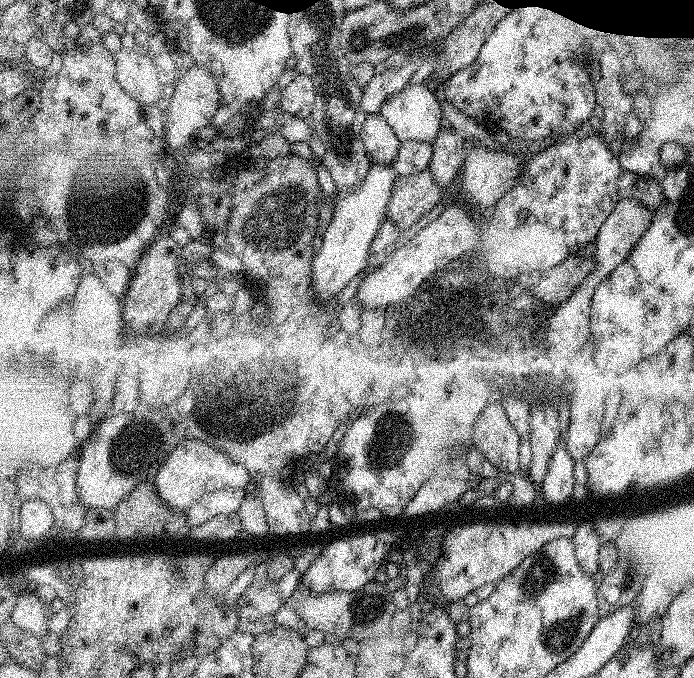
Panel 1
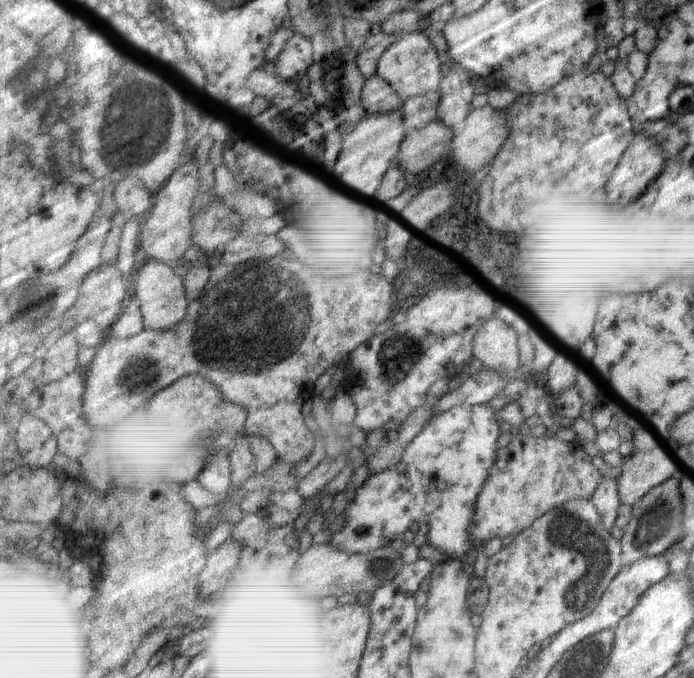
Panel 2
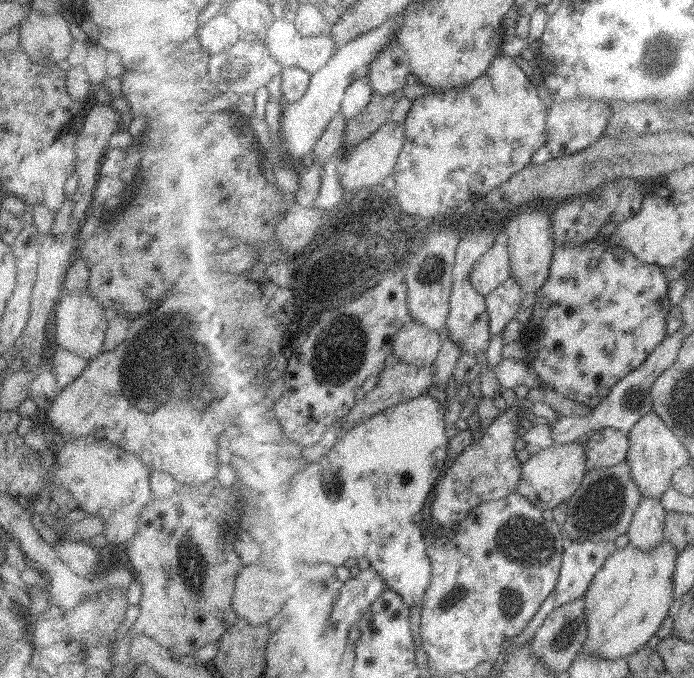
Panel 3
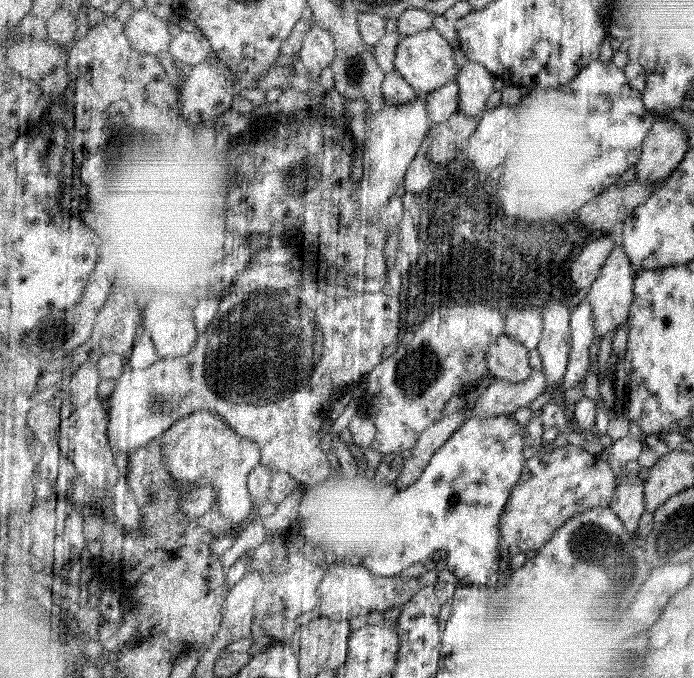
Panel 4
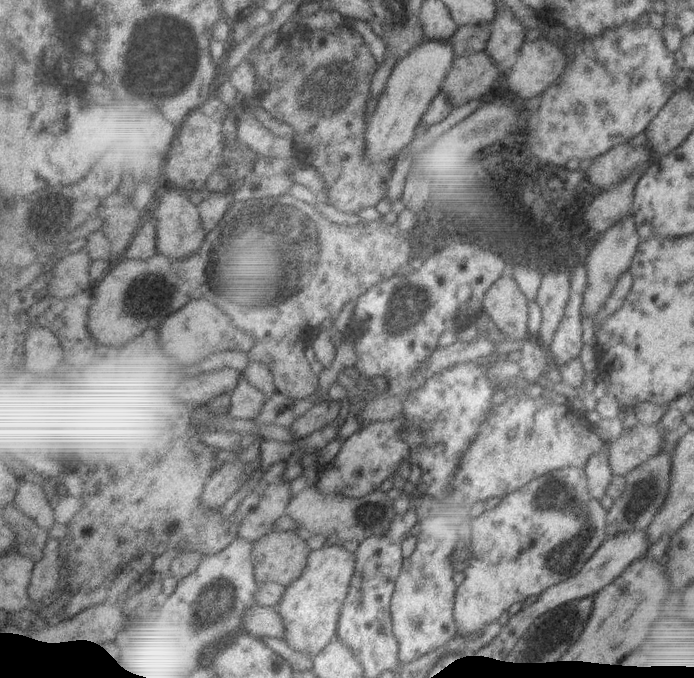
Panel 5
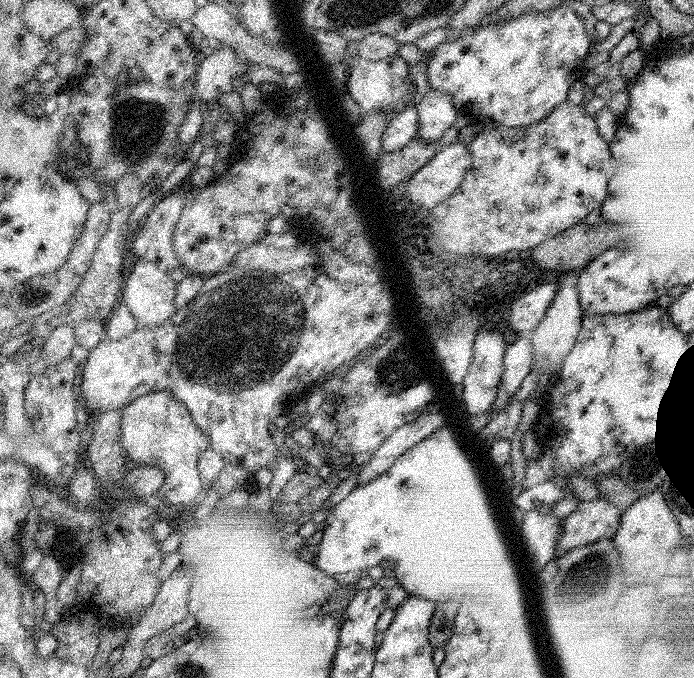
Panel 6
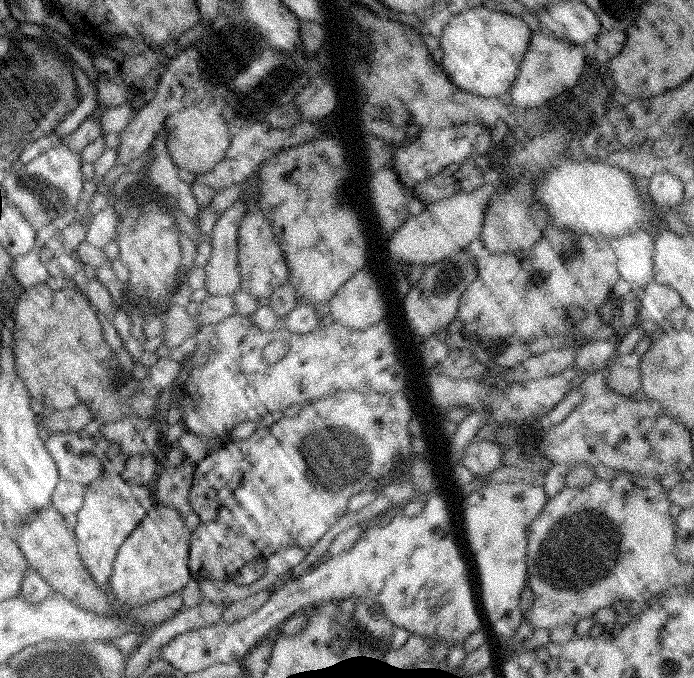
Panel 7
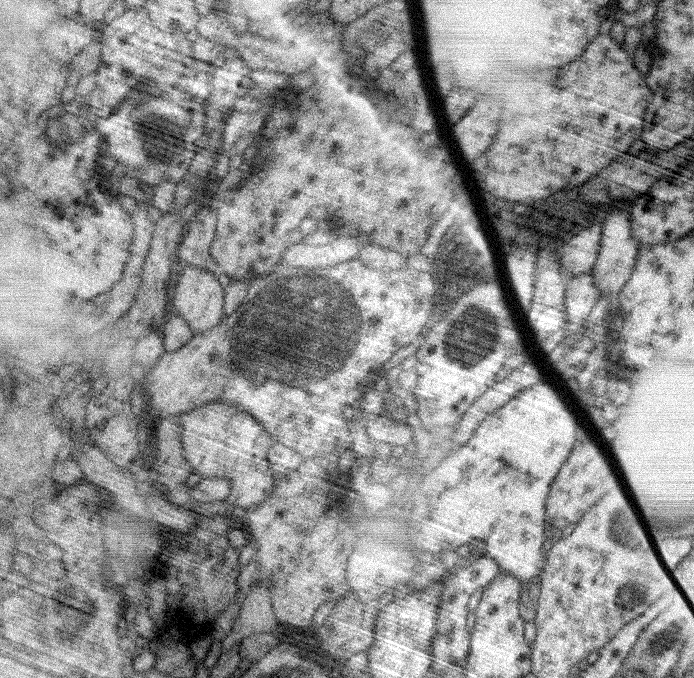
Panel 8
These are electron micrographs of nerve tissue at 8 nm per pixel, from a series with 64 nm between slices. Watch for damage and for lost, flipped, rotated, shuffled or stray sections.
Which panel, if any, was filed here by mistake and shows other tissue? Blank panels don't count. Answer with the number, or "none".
7

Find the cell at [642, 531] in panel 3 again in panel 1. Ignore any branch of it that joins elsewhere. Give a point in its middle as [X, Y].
[686, 628]

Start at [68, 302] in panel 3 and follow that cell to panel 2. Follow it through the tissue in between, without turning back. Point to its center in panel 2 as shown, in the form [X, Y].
[165, 305]

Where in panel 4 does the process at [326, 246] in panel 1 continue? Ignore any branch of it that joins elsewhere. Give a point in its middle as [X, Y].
[397, 136]

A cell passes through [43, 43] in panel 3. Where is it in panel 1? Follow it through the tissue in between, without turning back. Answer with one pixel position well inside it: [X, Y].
[139, 75]

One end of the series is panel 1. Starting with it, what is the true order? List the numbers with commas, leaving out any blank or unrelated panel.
1, 5, 2, 4, 6, 8, 3

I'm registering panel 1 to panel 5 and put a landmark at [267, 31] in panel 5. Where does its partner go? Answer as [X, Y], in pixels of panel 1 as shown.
[212, 162]

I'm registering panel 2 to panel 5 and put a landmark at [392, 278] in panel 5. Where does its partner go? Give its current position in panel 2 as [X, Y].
[380, 335]

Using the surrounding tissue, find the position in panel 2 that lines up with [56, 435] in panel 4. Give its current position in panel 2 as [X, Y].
[35, 401]

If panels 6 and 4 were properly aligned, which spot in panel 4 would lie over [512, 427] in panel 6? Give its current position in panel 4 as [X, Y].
[592, 382]

